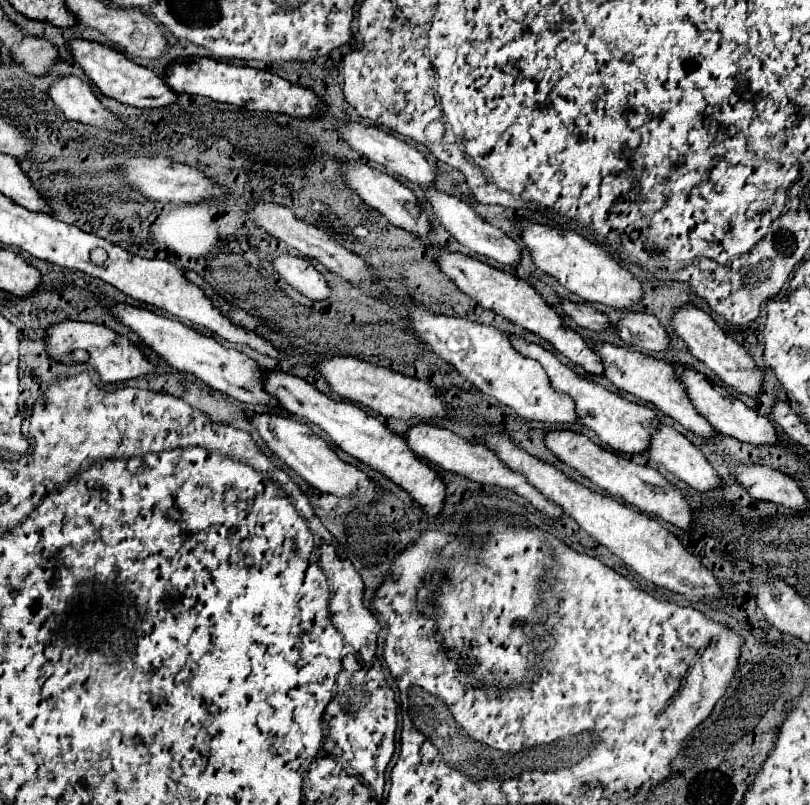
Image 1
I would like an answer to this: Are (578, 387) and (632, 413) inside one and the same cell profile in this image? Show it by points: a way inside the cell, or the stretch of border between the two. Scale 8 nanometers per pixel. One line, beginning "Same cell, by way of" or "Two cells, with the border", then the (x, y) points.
Same cell, by way of (632, 412)

